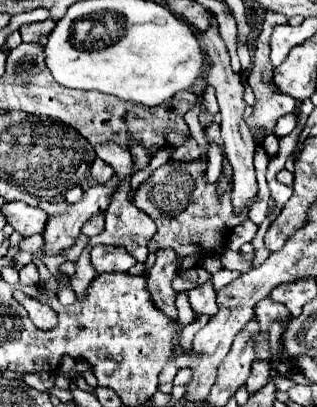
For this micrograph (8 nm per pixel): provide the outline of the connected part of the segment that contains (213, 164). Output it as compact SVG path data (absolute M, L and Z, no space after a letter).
M211 142L208 150L208 167L206 170L206 176L210 183L215 183L220 176L222 168L222 150Z

